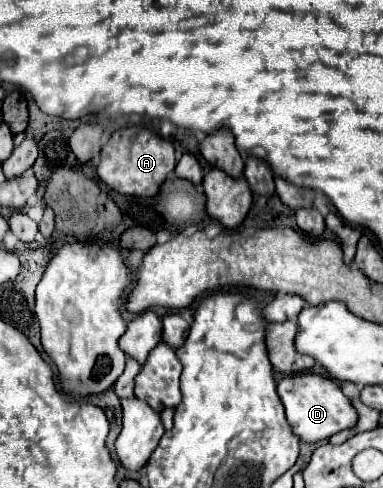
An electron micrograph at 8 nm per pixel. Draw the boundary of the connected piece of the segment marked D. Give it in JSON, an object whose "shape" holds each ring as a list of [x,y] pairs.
{"shape":[[[311,373],[287,375],[277,385],[277,393],[285,407],[287,423],[291,425],[293,435],[297,435],[305,443],[317,443],[329,439],[331,435],[343,429],[351,429],[357,421],[357,413],[351,407],[351,401],[343,395],[341,387],[327,377],[311,375]]]}

